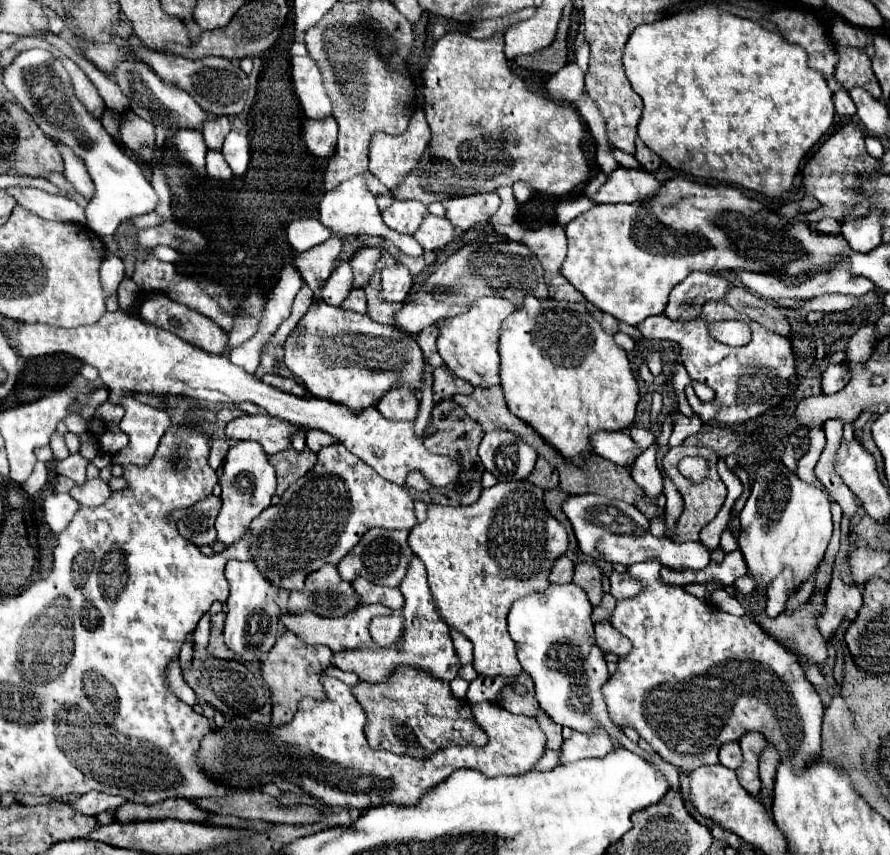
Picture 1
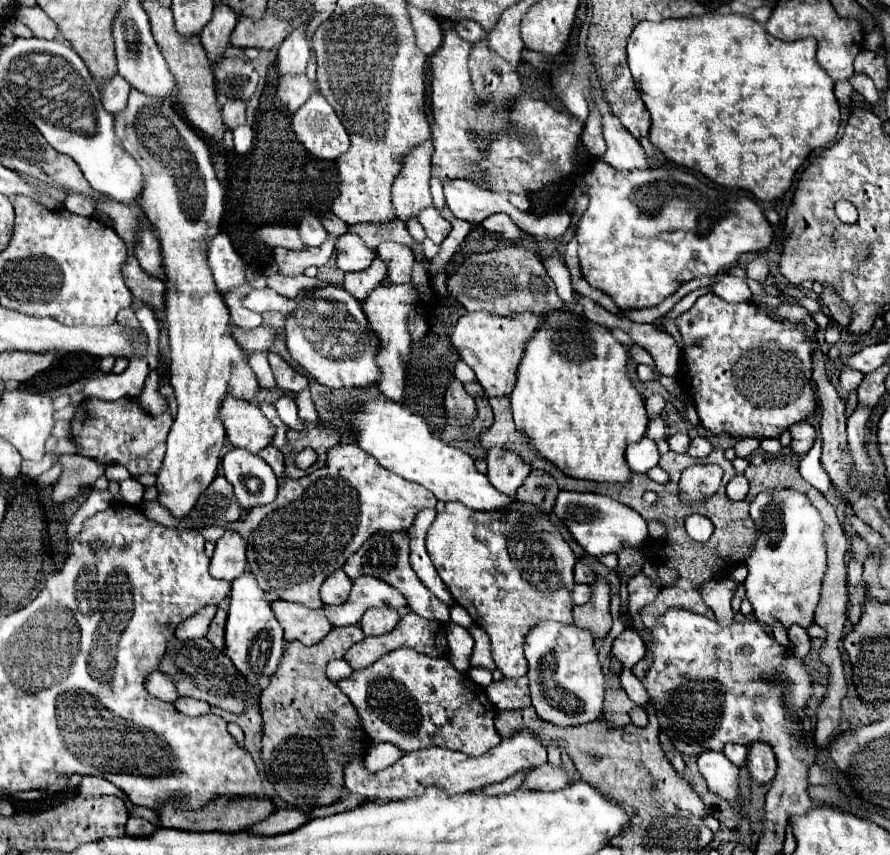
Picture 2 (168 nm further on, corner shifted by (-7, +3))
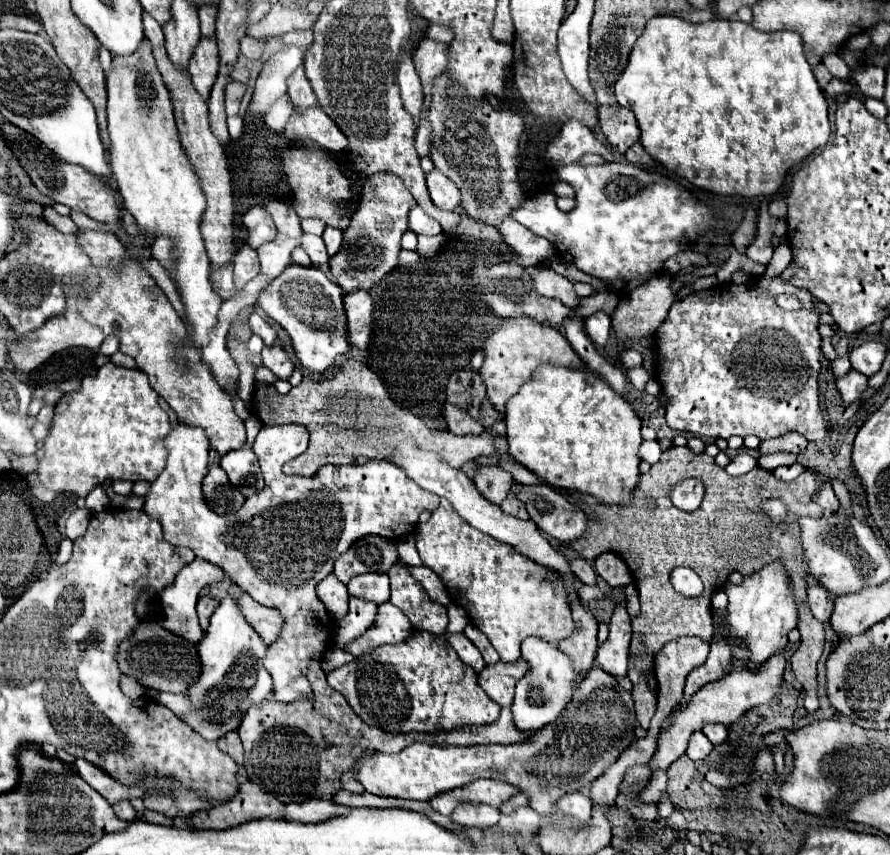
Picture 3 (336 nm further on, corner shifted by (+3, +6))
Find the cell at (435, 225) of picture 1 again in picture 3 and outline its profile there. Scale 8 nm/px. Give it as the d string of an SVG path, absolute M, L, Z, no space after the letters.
M420 207L410 209L410 213L408 213L408 229L412 233L416 233L416 235L428 235L428 237L442 233L442 227L438 225L438 221L428 217Z

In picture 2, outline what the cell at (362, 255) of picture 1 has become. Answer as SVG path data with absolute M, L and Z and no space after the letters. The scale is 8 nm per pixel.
M346 232L338 238L336 254L338 254L336 264L344 272L362 272L372 264L376 256L376 252L368 248L358 234L352 234L352 232Z

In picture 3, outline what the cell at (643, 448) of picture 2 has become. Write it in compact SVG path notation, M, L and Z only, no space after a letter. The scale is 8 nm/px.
M642 441L642 445L640 445L642 461L648 461L652 465L652 463L660 461L660 455L662 455L662 449L660 449L658 441Z

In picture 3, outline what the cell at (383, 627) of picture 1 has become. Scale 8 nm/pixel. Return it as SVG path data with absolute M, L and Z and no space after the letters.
M350 597L350 611L336 627L336 635L334 635L336 647L344 649L348 643L352 643L356 637L360 637L374 623L374 617L376 617L374 603L362 601L358 597L356 599Z

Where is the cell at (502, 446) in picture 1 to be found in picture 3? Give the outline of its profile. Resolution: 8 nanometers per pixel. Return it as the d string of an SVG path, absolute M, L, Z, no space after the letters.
M484 465L474 479L474 485L482 493L482 497L492 501L494 505L500 505L506 499L506 493L510 491L510 483L512 483L512 475L500 469L498 465Z

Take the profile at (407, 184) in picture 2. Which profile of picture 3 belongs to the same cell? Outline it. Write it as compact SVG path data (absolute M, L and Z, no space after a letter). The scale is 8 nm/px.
M374 175L366 179L360 203L344 231L342 249L330 259L330 271L344 293L370 289L398 265L400 239L408 229L408 211L412 207L416 207L416 201L400 177Z

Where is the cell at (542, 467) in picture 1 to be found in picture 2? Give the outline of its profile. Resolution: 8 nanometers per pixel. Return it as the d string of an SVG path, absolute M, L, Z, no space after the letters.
M532 470L530 476L526 478L526 482L518 488L516 498L522 502L538 504L548 514L554 508L554 500L558 496L558 492L560 492L560 488L558 488L556 480L552 476L548 476L548 472Z

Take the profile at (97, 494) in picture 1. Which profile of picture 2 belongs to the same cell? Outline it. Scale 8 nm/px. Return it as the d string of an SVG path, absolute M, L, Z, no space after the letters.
M128 478L128 480L120 482L120 496L128 504L140 504L142 496L144 496L144 486L140 482L136 482L134 478Z

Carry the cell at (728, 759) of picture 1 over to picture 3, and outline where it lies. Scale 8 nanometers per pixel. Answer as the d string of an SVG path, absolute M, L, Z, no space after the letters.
M706 723L706 725L702 727L702 731L704 731L704 735L712 741L712 745L720 745L720 743L724 743L726 737L728 737L728 729L726 729L722 723Z

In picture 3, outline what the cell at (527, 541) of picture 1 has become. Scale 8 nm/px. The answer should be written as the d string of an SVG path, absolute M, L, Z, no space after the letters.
M442 499L430 521L416 527L414 537L424 565L440 575L450 599L468 611L472 625L490 639L502 661L516 661L520 641L530 635L558 643L574 631L560 575L466 525L450 501Z

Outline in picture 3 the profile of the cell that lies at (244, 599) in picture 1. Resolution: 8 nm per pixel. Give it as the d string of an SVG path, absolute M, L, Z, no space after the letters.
M226 595L220 607L212 613L204 639L198 643L202 673L190 687L190 693L186 693L192 711L180 715L180 721L186 721L186 725L198 731L198 735L202 735L206 741L218 741L228 731L236 731L246 711L252 705L260 705L272 691L272 677L262 663L264 653L266 643L246 623L236 599Z

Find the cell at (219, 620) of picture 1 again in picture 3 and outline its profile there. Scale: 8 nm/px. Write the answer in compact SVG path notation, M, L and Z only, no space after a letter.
M204 595L198 599L198 617L200 617L200 625L202 629L206 631L208 627L208 621L210 621L210 615L214 613L214 609L220 605L218 599L214 599L212 595Z

